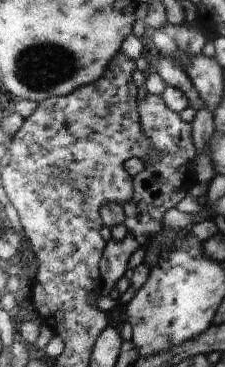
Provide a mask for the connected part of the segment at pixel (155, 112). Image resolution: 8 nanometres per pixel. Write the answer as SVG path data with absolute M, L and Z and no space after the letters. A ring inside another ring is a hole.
M148 92L145 99L141 99L139 103L141 103L141 124L159 151L159 161L149 163L143 159L145 163L143 171L133 177L136 180L136 194L133 195L133 199L122 205L125 213L124 224L127 228L126 240L120 242L112 239L101 257L101 279L105 281L105 288L100 290L100 294L103 296L111 294L119 279L125 276L128 270L127 264L133 253L144 247L150 237L162 229L165 213L187 198L189 191L199 183L191 123L183 122L179 114L170 111L161 94L151 95Z

